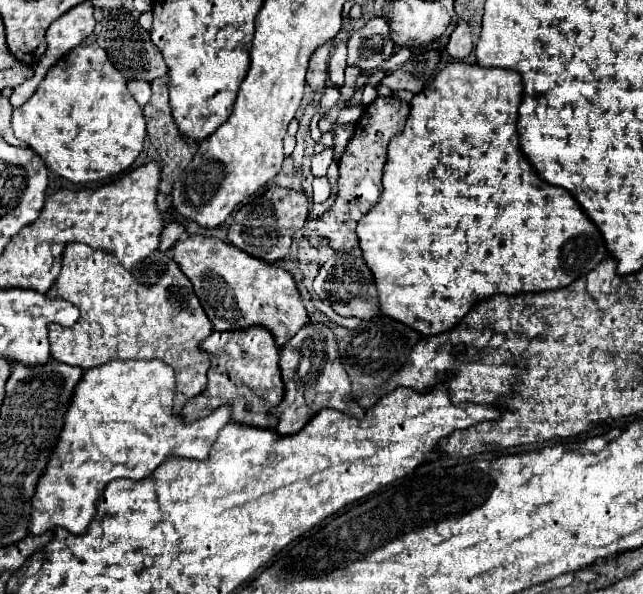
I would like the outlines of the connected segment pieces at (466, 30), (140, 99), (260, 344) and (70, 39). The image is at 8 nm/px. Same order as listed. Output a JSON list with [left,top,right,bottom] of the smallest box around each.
[[445,21,473,61],[129,81,151,107],[181,327,283,429],[33,1,95,83]]

